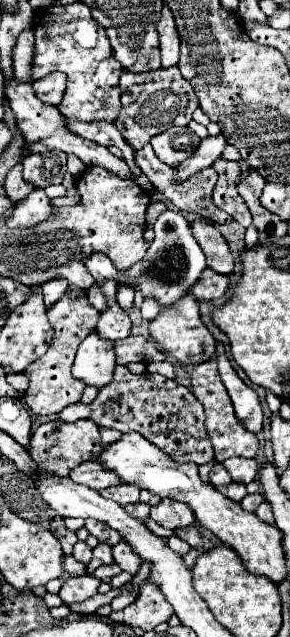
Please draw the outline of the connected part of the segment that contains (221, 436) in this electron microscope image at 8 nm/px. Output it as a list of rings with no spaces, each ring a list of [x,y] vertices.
[[[212,357],[210,361],[204,361],[200,365],[194,367],[194,373],[192,373],[192,393],[196,395],[196,399],[204,405],[204,413],[206,413],[206,429],[208,429],[208,437],[212,441],[212,447],[214,447],[214,457],[218,463],[222,463],[224,459],[228,457],[234,457],[234,455],[240,455],[240,457],[256,457],[258,455],[258,449],[260,449],[260,443],[258,443],[258,437],[256,433],[248,431],[242,421],[236,417],[234,413],[234,407],[232,407],[232,401],[226,393],[226,387],[218,375],[218,367],[216,367],[216,357]]]

